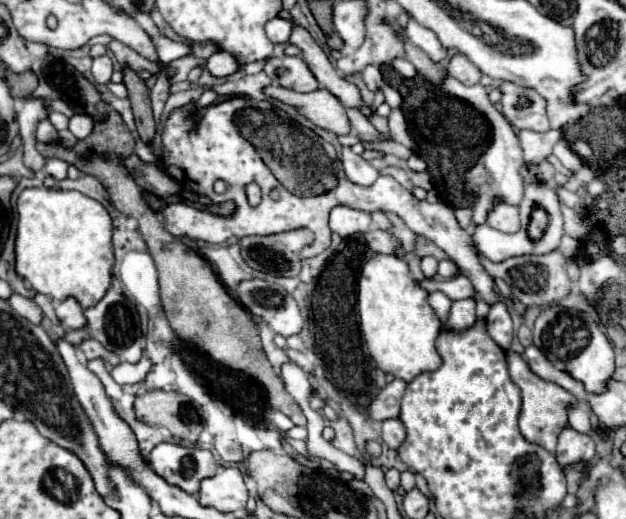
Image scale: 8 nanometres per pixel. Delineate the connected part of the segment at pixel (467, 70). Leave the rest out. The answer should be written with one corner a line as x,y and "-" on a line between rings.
455,54
449,60
449,74
465,86
473,86
481,80
481,70
471,60
467,60
467,56
463,54

